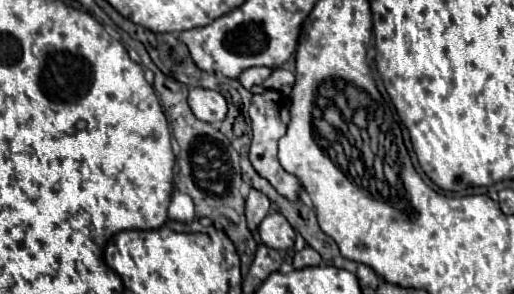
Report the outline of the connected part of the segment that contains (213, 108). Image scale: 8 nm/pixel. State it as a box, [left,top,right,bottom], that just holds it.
[188,87,228,123]

